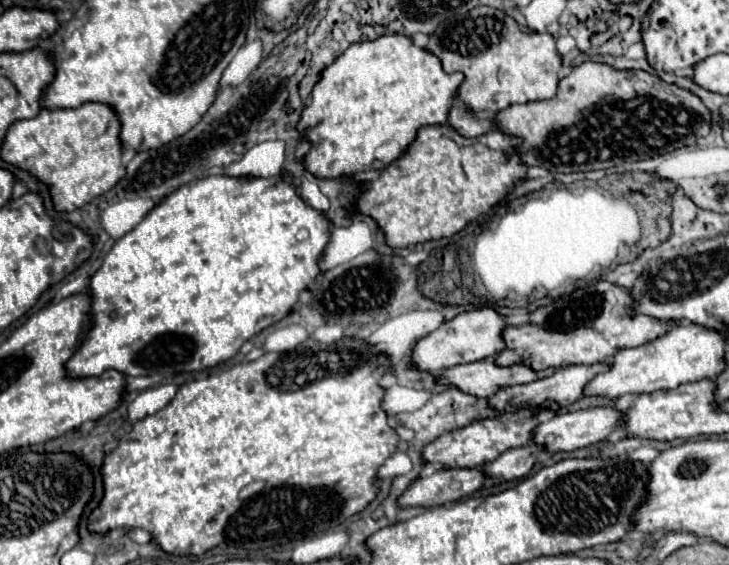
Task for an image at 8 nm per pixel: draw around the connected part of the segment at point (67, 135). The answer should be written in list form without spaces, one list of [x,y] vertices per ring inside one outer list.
[[[83,103],[77,109],[43,109],[33,119],[15,121],[3,141],[1,157],[31,171],[51,185],[53,203],[59,211],[75,211],[97,195],[111,191],[125,175],[121,163],[121,121],[107,103]]]

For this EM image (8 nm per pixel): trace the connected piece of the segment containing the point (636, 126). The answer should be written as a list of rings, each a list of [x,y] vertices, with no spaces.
[[[587,61],[575,67],[571,75],[561,79],[557,97],[511,105],[509,109],[499,111],[495,115],[495,121],[501,131],[523,139],[523,149],[519,147],[519,153],[525,165],[545,167],[551,173],[575,173],[621,167],[629,161],[641,161],[657,157],[659,153],[671,153],[681,147],[691,147],[699,137],[709,135],[713,115],[695,93],[673,83],[665,83],[657,75],[635,69],[619,71],[607,63]]]

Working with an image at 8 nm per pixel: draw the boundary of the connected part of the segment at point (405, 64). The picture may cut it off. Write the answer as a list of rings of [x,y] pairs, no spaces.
[[[383,35],[375,41],[351,45],[329,65],[329,69],[325,69],[323,79],[315,85],[311,101],[301,115],[299,131],[305,133],[311,143],[323,139],[323,143],[319,147],[311,147],[309,155],[305,157],[307,171],[317,177],[331,179],[387,167],[409,149],[421,127],[443,125],[449,121],[451,107],[463,81],[463,73],[445,73],[441,59],[425,47],[417,47],[407,35]]]

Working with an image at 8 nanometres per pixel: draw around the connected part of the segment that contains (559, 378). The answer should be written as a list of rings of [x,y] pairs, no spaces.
[[[597,363],[597,365],[565,365],[561,369],[557,369],[551,377],[547,379],[537,379],[533,383],[527,385],[515,385],[509,389],[501,389],[497,391],[493,397],[489,397],[489,403],[499,409],[499,411],[509,411],[509,409],[521,409],[521,407],[541,407],[545,401],[555,401],[559,407],[567,407],[579,399],[585,397],[585,385],[599,373],[607,371],[609,363]]]

